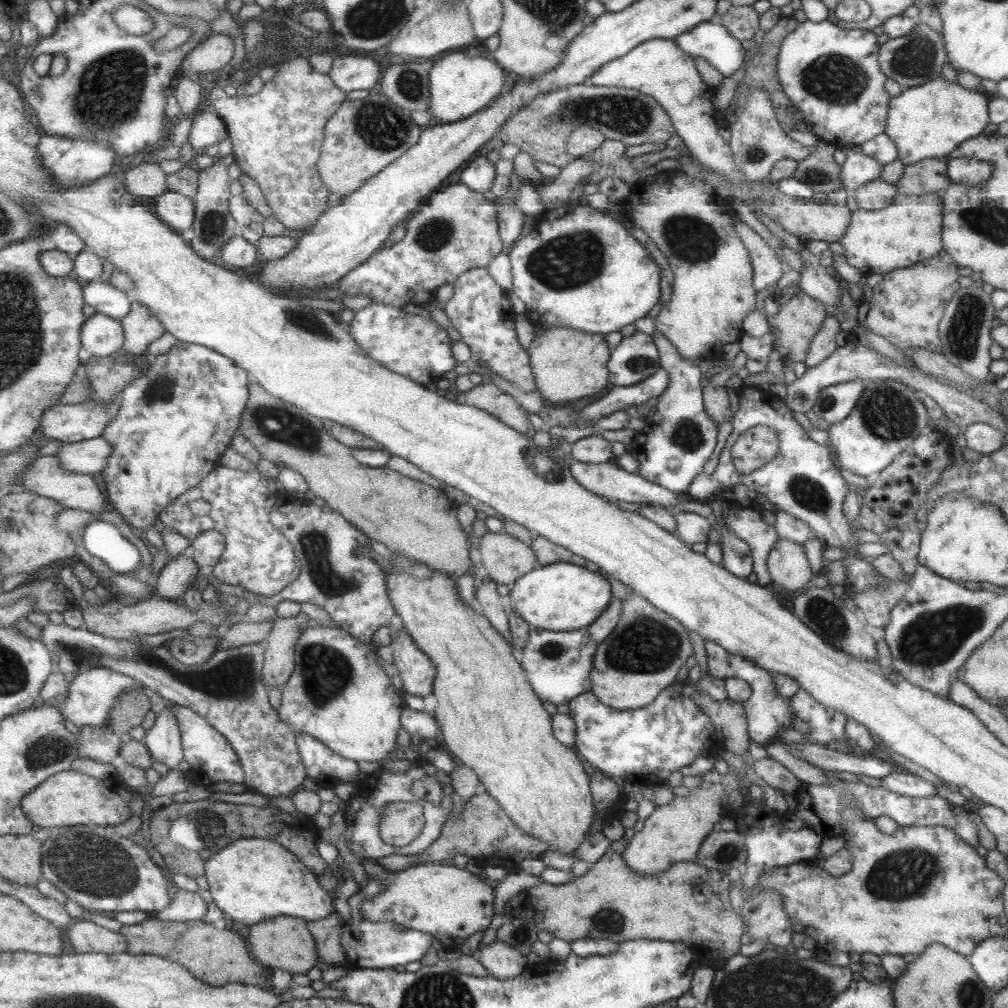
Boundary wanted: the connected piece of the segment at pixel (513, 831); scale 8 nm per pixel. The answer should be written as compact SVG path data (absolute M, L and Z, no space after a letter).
M480 788L463 801L462 810L456 817L452 815L452 811L449 812L441 825L439 836L427 849L416 855L390 854L387 857L377 857L376 861L386 871L400 871L409 868L414 860L421 863L439 863L440 860L451 860L454 856L464 854L470 858L481 858L487 866L509 868L511 864L519 864L526 858L538 858L547 849L546 842L518 829L494 798Z

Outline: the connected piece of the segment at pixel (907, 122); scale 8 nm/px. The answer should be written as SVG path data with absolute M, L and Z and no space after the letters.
M937 77L890 97L884 132L895 143L896 159L904 165L927 158L947 159L957 145L980 136L987 127L991 96L984 91L965 90L957 83Z

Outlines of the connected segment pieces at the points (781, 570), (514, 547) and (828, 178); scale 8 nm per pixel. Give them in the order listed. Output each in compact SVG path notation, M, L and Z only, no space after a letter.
M777 538L775 546L766 560L771 585L778 586L783 592L793 592L809 586L811 569L803 552L803 545Z
M488 531L478 542L480 561L487 571L487 576L497 585L506 584L510 587L522 574L539 566L529 544L520 542L503 531L496 534Z
M818 140L812 153L798 161L796 177L808 184L813 192L828 193L842 187L840 166L833 161L833 151L838 145Z

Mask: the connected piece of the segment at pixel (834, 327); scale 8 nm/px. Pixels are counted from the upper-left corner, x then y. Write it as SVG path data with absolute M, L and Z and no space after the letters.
M828 312L821 323L821 326L816 330L816 333L811 339L807 356L804 360L805 367L812 367L825 360L831 352L838 346L836 337L839 329L840 317Z

